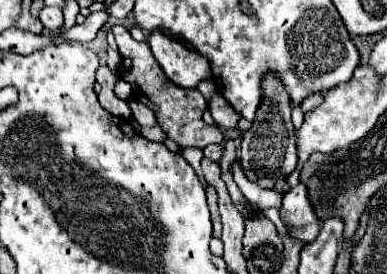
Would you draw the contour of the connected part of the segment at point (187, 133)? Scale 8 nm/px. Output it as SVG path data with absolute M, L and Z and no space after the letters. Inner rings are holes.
M115 25L111 31L115 35L115 41L117 41L117 47L119 47L119 53L121 53L121 65L117 69L119 77L123 81L131 83L133 99L147 105L155 113L157 123L163 127L167 137L173 139L181 149L187 149L187 147L205 149L211 143L223 143L223 133L219 129L209 127L201 119L203 111L207 109L205 97L197 89L183 89L183 87L175 85L175 83L171 83L165 77L159 63L155 61L147 41L143 41L143 43L135 41L123 25ZM157 105L159 105L159 111L157 111Z

